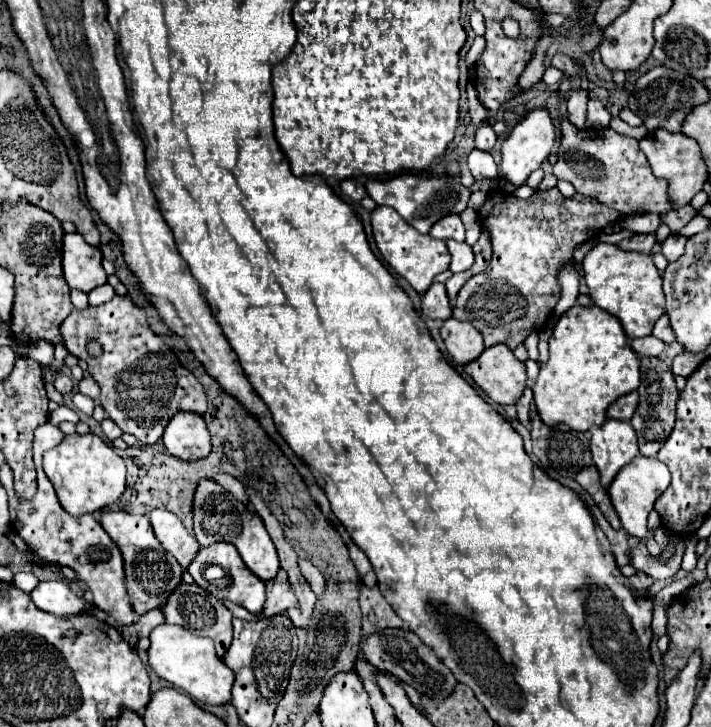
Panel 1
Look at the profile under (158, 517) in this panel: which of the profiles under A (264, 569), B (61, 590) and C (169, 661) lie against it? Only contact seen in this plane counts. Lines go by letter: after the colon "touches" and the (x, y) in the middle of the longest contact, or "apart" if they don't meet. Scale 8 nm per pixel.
A: touches (196, 538)
B: apart
C: apart

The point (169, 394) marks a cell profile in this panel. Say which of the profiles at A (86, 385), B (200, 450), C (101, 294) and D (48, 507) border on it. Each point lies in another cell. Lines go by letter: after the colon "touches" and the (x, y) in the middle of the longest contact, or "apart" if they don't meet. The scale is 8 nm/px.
A: touches (98, 385)
B: touches (174, 414)
C: touches (101, 303)
D: apart

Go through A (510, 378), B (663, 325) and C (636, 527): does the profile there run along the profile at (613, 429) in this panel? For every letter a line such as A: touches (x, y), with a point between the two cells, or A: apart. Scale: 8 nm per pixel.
A: apart
B: apart
C: touches (620, 469)

